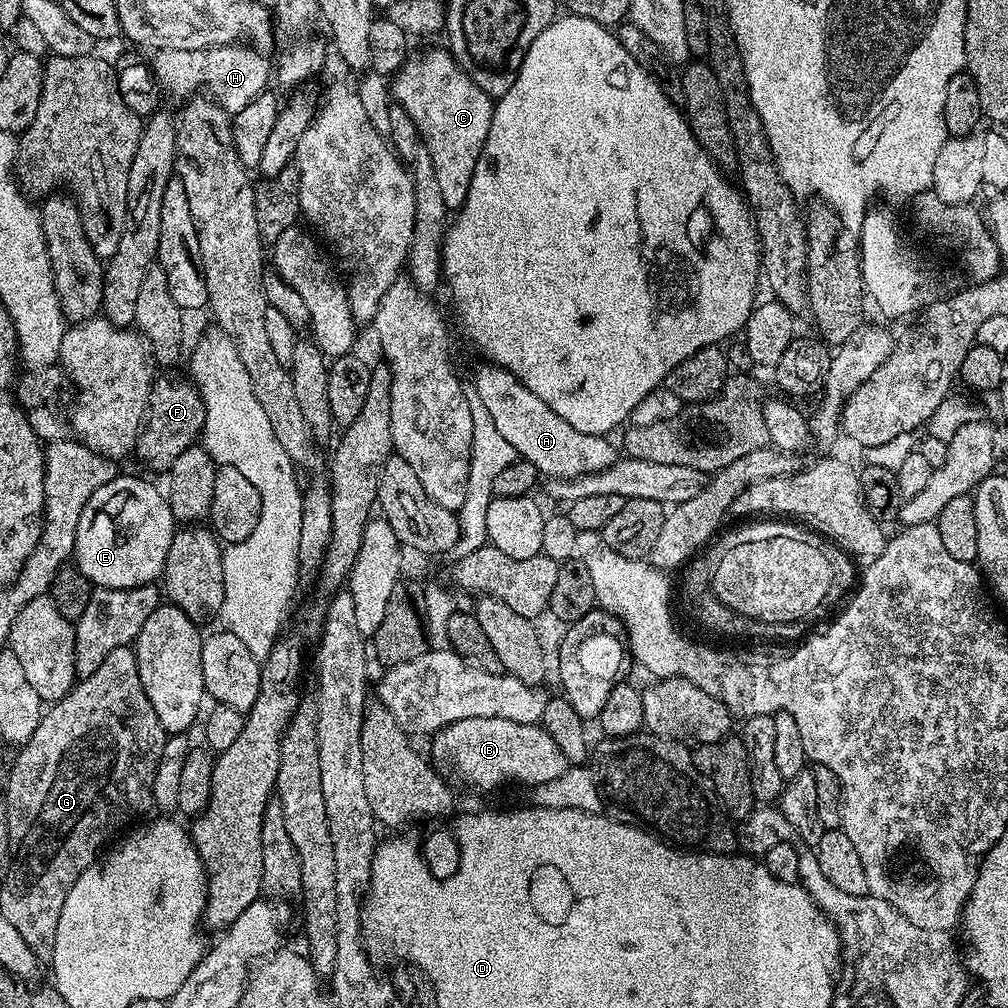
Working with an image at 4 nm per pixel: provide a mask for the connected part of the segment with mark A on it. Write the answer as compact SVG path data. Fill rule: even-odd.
M491 362L481 363L474 376L475 399L486 407L495 429L509 442L517 455L533 462L543 477L571 479L604 471L618 459L618 453L605 436L584 434L554 413L538 394L531 393L512 372Z

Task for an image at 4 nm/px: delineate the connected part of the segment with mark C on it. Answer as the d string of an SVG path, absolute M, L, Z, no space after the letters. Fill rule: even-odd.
M447 47L428 48L421 56L413 55L390 80L391 99L401 104L418 126L422 146L434 158L438 170L438 187L450 210L459 210L470 192L470 178L482 154L494 107L493 97L487 96L460 68Z

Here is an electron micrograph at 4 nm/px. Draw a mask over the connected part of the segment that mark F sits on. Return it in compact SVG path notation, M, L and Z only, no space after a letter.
M160 375L153 379L144 427L136 439L135 455L140 455L140 460L146 467L161 474L171 469L174 458L178 458L182 450L193 447L201 439L204 430L206 410L200 392L195 384L184 380L179 380L176 376Z

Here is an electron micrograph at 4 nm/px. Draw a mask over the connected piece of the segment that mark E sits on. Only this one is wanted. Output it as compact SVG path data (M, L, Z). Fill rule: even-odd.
M118 474L106 486L98 486L78 518L78 534L74 542L74 567L97 588L137 588L159 581L164 574L166 554L174 531L172 511L165 493L148 480Z

